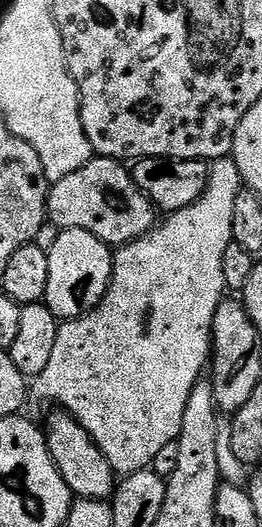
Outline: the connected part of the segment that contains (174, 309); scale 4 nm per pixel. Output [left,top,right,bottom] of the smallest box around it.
[31,155,243,474]

